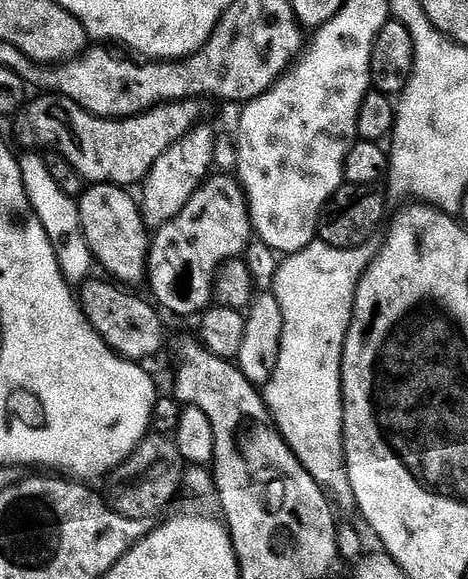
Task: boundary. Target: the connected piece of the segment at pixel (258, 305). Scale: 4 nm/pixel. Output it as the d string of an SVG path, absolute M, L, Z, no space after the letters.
M236 267L232 268L232 270L234 269L233 298L228 299L227 305L243 317L251 338L251 341L246 341L243 349L240 350L237 365L248 379L249 367L261 367L261 371L265 371L265 375L261 375L261 379L255 379L251 383L258 389L267 389L276 380L280 368L281 349L285 334L282 309L278 305L276 294L259 287L254 273L249 268Z

